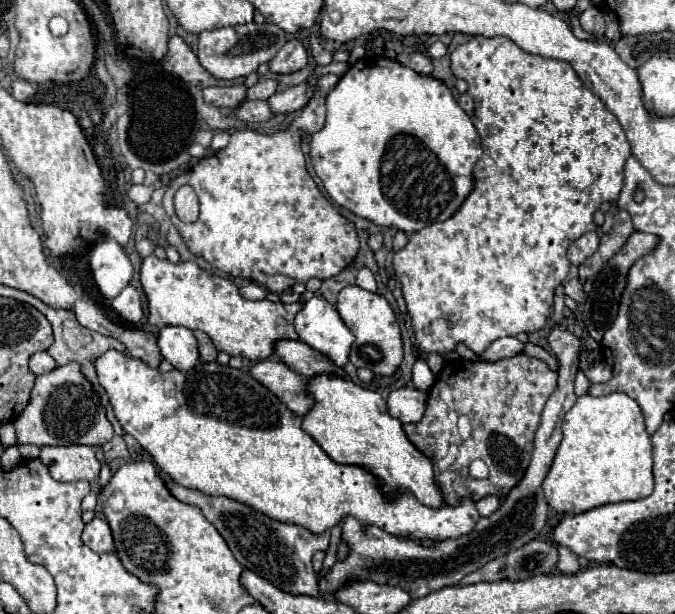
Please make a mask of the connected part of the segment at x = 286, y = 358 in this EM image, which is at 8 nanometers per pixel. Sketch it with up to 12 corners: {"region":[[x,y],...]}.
{"region":[[277,340],[275,354],[303,378],[345,376],[301,340]]}

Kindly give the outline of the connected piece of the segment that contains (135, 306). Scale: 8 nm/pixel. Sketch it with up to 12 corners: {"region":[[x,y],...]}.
{"region":[[133,286],[111,300],[111,308],[127,322],[143,318],[141,298]]}

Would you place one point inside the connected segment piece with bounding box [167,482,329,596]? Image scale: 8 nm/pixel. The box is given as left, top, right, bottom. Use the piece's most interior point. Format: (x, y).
(281, 553)

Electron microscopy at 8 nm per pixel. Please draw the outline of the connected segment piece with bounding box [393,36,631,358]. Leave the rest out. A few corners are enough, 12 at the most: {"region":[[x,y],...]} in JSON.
{"region":[[451,52],[483,160],[393,256],[419,358],[547,324],[619,198],[569,62]]}

